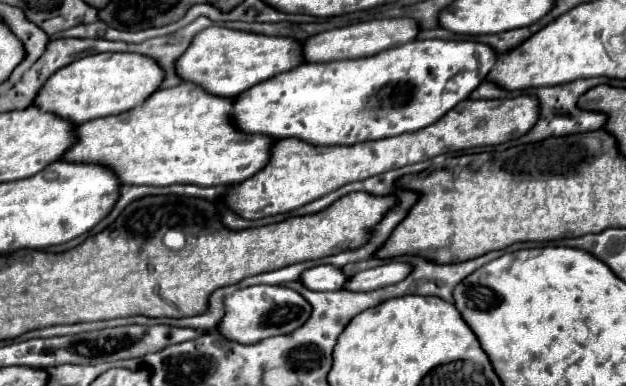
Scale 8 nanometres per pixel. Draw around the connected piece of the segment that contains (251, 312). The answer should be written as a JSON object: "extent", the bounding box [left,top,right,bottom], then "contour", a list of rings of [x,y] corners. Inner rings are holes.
{"extent":[218,286,312,344],"contour":[[[248,286],[240,288],[224,298],[224,316],[218,322],[218,332],[226,340],[236,340],[238,344],[256,344],[270,336],[290,334],[308,320],[312,306],[294,290],[284,286]]]}

